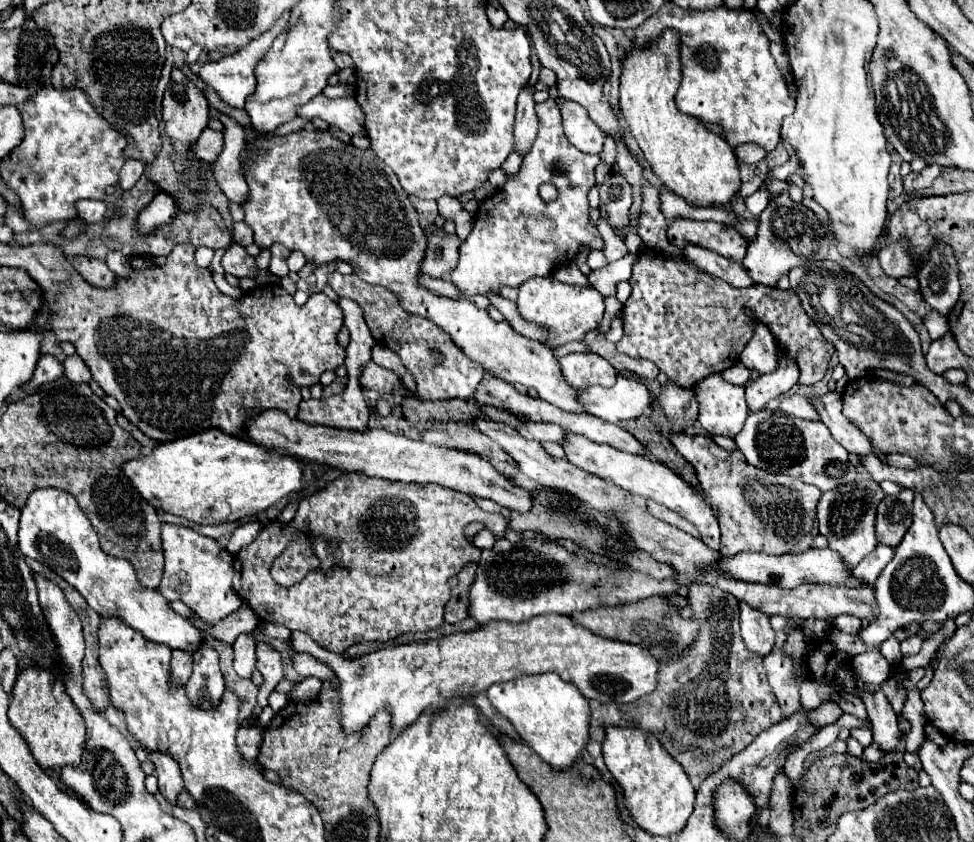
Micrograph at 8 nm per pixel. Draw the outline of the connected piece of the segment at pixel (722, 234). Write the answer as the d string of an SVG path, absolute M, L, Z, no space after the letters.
M674 218L668 224L668 242L678 250L684 250L688 244L696 244L734 262L744 258L748 246L748 242L744 242L744 238L732 226L688 218Z

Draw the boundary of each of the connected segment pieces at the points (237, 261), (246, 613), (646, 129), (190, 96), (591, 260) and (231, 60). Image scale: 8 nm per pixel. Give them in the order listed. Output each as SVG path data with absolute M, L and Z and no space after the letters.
M232 244L224 258L222 258L222 266L224 266L224 272L226 274L232 274L236 278L250 278L250 280L256 280L258 278L258 266L254 262L252 256L246 254L246 250L240 246L240 244Z
M242 604L240 610L236 610L236 614L222 618L216 626L204 626L204 622L200 622L200 618L194 618L192 622L198 626L198 630L202 630L202 632L206 632L206 634L210 634L226 644L232 644L238 634L252 632L258 624L256 614L252 614L250 606L246 606L246 604Z
M664 30L644 48L632 48L622 60L620 110L628 132L640 146L658 180L690 204L728 204L738 192L738 158L724 138L710 132L696 116L678 110L674 96L680 84L680 34Z
M172 70L170 84L166 86L166 92L164 92L162 120L164 120L164 126L166 126L166 134L174 140L174 146L176 146L178 154L186 152L190 142L194 142L198 138L198 134L206 128L206 124L208 124L208 110L210 110L208 100L198 90L194 80L188 78L182 70Z
M592 250L592 252L588 254L588 260L586 260L586 262L588 262L590 270L598 270L598 268L602 268L602 266L608 264L604 252L598 252L598 250Z
M290 12L284 14L284 18L280 18L280 22L276 22L276 26L274 26L268 34L264 34L264 38L256 38L256 42L252 42L252 46L246 46L244 50L240 50L240 52L236 52L236 54L224 56L220 62L206 62L206 64L200 68L200 78L202 78L208 86L212 86L212 88L220 94L220 98L222 98L226 104L230 104L230 106L234 106L234 108L242 108L242 106L244 106L244 98L246 98L246 96L252 92L252 88L256 86L256 82L254 82L254 66L258 64L258 60L262 58L262 54L272 46L272 40L278 36L278 32L284 30L284 24L288 24L288 16L290 16Z

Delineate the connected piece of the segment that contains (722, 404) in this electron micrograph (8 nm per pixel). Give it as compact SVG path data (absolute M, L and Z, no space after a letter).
M712 374L696 384L696 402L698 402L698 422L708 434L722 434L734 438L748 416L746 400L744 400L744 386L732 386L722 378L722 374Z

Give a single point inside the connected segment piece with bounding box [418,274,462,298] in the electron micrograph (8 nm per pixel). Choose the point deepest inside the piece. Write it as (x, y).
(439, 287)

